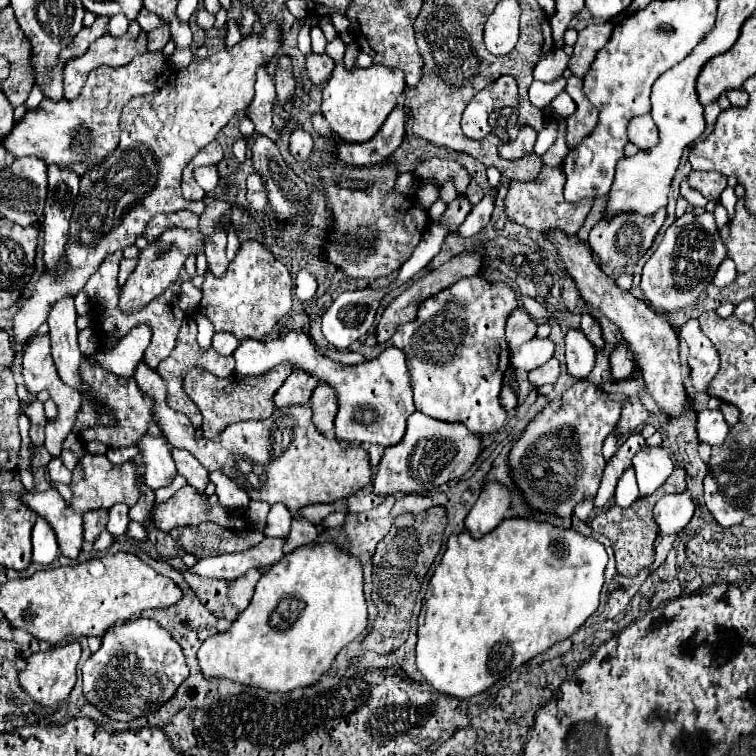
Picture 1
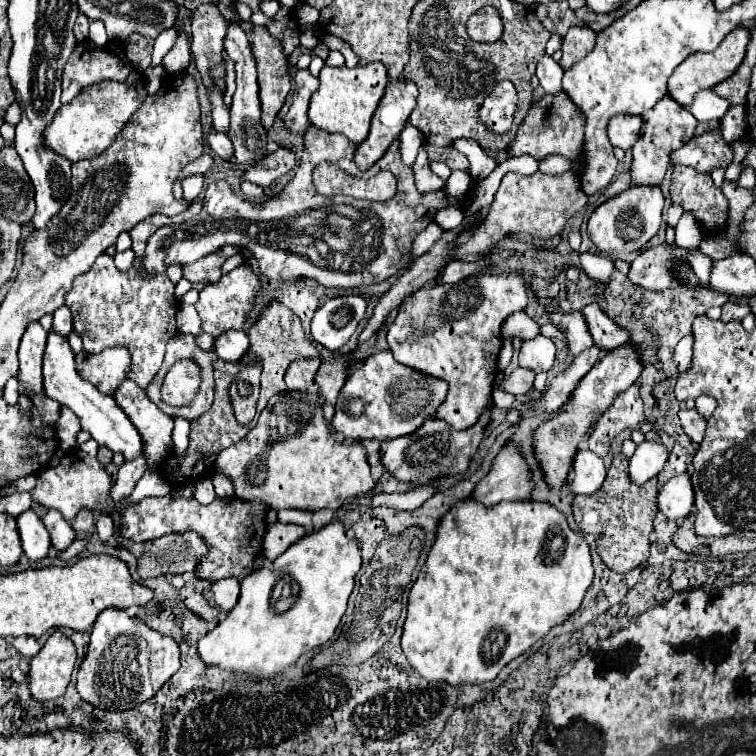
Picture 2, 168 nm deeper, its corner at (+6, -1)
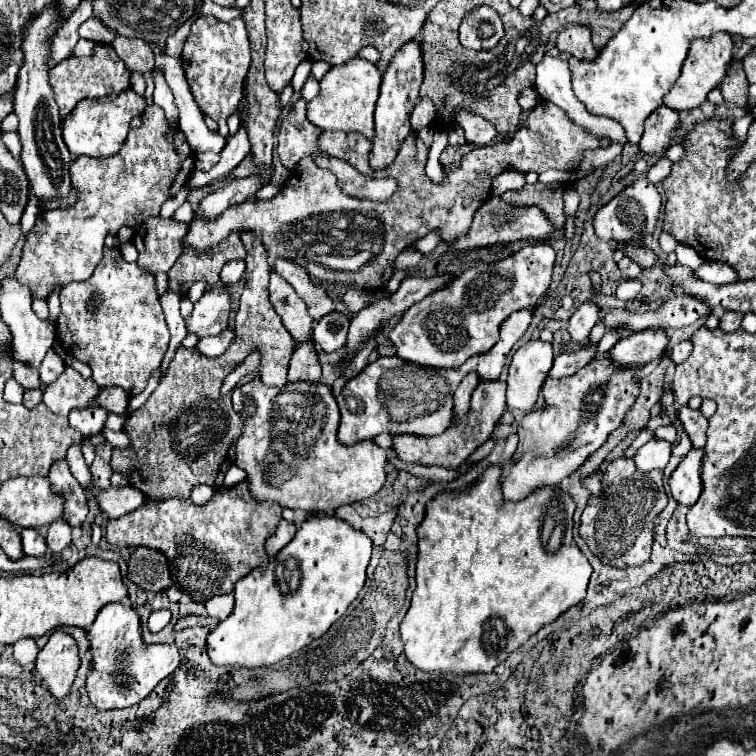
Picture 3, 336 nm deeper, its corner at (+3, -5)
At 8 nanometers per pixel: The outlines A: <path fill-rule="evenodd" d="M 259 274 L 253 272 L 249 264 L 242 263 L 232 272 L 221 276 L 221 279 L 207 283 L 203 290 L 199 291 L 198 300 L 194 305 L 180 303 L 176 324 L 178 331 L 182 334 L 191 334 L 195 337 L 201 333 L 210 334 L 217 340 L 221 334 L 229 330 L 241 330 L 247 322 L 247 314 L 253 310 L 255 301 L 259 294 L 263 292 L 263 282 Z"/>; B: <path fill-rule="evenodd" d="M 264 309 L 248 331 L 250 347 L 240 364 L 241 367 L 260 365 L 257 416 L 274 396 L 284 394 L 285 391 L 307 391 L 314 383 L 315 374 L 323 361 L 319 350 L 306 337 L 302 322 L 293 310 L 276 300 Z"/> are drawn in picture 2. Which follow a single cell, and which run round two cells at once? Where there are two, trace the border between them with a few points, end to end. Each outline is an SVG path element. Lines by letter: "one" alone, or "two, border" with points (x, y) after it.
A: two, border (194, 305), (200, 318), (203, 332)
B: two, border (321, 361), (317, 357), (295, 360), (286, 369), (283, 376), (286, 390)

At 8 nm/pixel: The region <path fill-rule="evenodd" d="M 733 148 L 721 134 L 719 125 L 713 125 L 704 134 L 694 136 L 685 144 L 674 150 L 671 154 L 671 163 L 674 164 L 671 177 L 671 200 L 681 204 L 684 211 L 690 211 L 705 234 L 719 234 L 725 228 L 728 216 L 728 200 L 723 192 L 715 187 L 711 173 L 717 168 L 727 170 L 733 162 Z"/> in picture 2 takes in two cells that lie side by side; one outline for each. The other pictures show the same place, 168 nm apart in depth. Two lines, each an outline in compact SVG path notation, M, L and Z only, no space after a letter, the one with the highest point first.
M713 125L704 134L694 136L671 154L671 163L713 173L715 169L727 170L733 162L733 148L721 134L719 125Z
M675 165L671 177L671 200L690 211L705 234L719 234L725 228L728 216L728 200L715 187L711 173L698 172L693 168Z

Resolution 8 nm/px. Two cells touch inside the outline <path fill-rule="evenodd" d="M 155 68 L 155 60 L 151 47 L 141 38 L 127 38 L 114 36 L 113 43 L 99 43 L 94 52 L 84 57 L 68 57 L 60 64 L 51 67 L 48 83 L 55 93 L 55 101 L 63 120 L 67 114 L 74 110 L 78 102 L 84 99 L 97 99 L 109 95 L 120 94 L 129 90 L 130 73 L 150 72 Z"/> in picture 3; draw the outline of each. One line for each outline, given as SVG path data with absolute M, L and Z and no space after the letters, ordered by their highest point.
M114 36L114 51L124 61L130 73L150 72L155 68L155 60L151 47L147 41L141 38L127 38L125 36Z
M111 43L97 44L94 52L89 56L65 58L60 64L51 67L48 83L51 83L51 88L55 93L55 101L62 120L74 110L78 102L84 99L97 99L120 94L131 88L130 70L116 54Z

